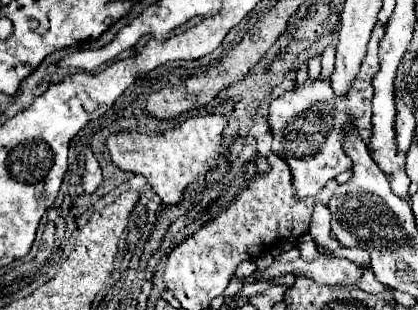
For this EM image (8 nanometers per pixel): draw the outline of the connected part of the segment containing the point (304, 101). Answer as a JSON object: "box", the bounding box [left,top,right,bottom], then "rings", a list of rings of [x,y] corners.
{"box":[269,25,385,197],"rings":[[[377,25],[367,57],[361,65],[361,71],[357,79],[353,81],[351,91],[345,95],[335,95],[329,81],[317,79],[317,81],[305,81],[303,87],[295,87],[293,91],[287,91],[285,95],[277,97],[269,105],[269,123],[273,131],[273,151],[287,161],[293,173],[293,183],[299,197],[313,197],[319,193],[319,189],[329,181],[335,179],[341,171],[351,169],[351,159],[343,151],[343,139],[341,129],[347,117],[353,117],[359,129],[361,139],[369,145],[371,137],[371,99],[373,99],[373,77],[379,71],[379,59],[377,59],[377,47],[383,39],[385,25]]]}

